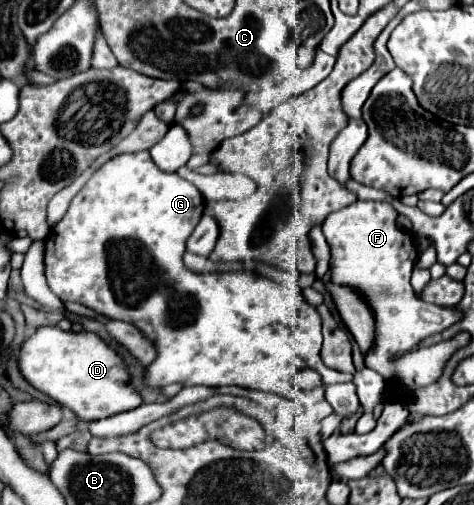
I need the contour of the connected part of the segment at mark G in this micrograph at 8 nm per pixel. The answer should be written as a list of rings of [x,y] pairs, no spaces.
[[[149,152],[119,154],[93,172],[87,184],[73,198],[63,220],[45,240],[45,274],[51,290],[61,300],[81,302],[101,316],[127,320],[135,324],[157,346],[157,358],[147,368],[149,386],[167,386],[183,382],[185,386],[243,386],[273,392],[283,398],[309,404],[325,396],[323,388],[301,392],[289,384],[297,370],[313,368],[321,374],[325,386],[351,382],[351,374],[327,368],[321,362],[321,316],[311,306],[301,286],[279,284],[253,272],[211,272],[197,274],[185,268],[183,252],[195,220],[203,214],[201,192],[181,180],[177,174],[163,172],[155,166]]]

